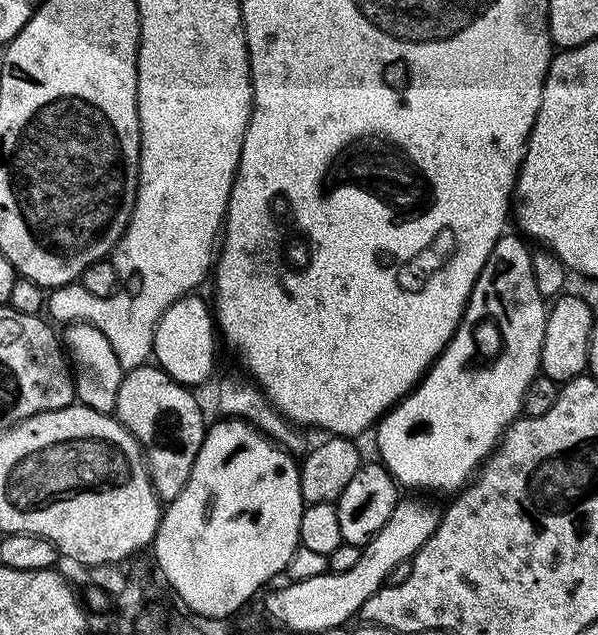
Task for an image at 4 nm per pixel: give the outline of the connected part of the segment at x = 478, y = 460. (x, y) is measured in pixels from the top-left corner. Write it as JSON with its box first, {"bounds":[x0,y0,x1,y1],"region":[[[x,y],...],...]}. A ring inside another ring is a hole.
{"bounds":[376,233,547,491],"region":[[[512,233],[502,234],[495,248],[491,248],[491,256],[487,256],[487,264],[483,264],[473,291],[469,293],[465,315],[453,333],[453,339],[425,371],[425,377],[376,423],[380,465],[398,487],[453,491],[464,487],[493,453],[505,430],[522,413],[525,393],[541,369],[540,349],[543,348],[547,302],[539,288],[535,288],[533,256],[530,247],[525,247],[526,239]]]}

